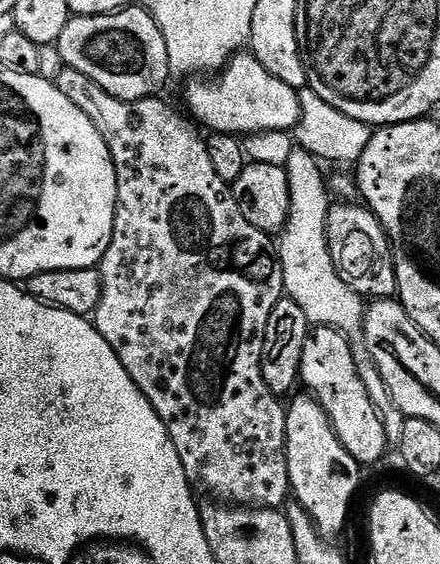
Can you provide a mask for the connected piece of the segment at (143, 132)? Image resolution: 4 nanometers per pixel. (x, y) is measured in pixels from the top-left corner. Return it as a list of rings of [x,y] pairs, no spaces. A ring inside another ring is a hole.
[[[63,66],[60,71],[59,75],[54,75],[53,81],[55,86],[68,100],[73,100],[73,104],[77,104],[77,108],[81,108],[81,112],[85,112],[85,116],[89,116],[89,120],[93,120],[97,132],[101,132],[101,136],[109,148],[111,159],[115,165],[115,171],[117,172],[117,208],[115,209],[113,236],[111,237],[111,243],[105,252],[105,256],[99,261],[97,267],[99,275],[101,276],[101,284],[103,285],[101,300],[97,304],[97,308],[93,315],[93,324],[97,328],[97,332],[101,332],[101,336],[105,336],[109,348],[113,348],[113,352],[117,352],[121,364],[125,364],[125,372],[129,372],[129,376],[137,384],[137,388],[147,397],[149,404],[153,404],[157,416],[163,421],[165,428],[169,432],[169,436],[173,440],[173,448],[177,448],[177,456],[181,456],[188,479],[194,480],[196,483],[199,481],[205,489],[212,490],[212,492],[219,497],[216,499],[223,504],[246,504],[248,507],[258,508],[260,510],[278,510],[286,507],[289,499],[292,497],[291,485],[289,484],[289,460],[287,459],[287,433],[285,432],[287,406],[284,405],[284,403],[279,403],[282,402],[280,395],[273,393],[269,388],[269,384],[265,384],[265,376],[263,375],[263,345],[265,344],[265,332],[267,331],[267,325],[269,324],[269,316],[273,312],[273,308],[279,302],[279,299],[284,297],[285,294],[283,289],[283,269],[279,263],[279,252],[276,243],[273,241],[272,235],[261,232],[257,228],[253,228],[253,224],[249,224],[249,220],[245,220],[245,216],[241,216],[241,208],[237,208],[234,189],[232,189],[225,180],[221,180],[221,176],[217,176],[216,170],[213,169],[213,160],[209,160],[207,138],[204,137],[204,135],[199,135],[200,127],[196,125],[190,117],[184,116],[184,118],[182,118],[169,103],[162,102],[162,97],[152,96],[149,98],[138,98],[136,102],[126,102],[124,98],[118,98],[109,92],[105,92],[105,88],[101,88],[101,84],[89,80],[89,76],[85,76],[85,72],[77,72],[77,68]]]

